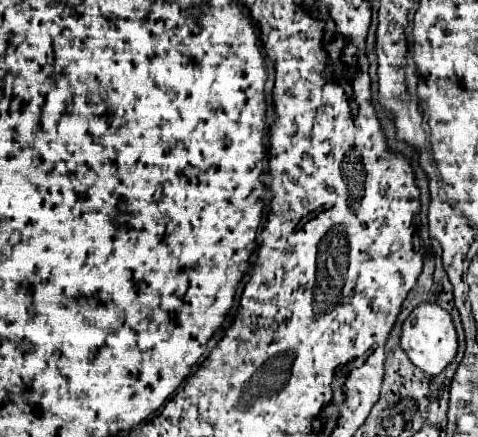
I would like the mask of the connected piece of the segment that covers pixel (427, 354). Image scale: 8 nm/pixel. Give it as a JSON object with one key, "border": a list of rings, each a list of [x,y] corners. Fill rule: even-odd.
{"border":[[[422,303],[418,305],[410,317],[406,319],[404,327],[402,327],[402,337],[400,337],[400,345],[406,351],[408,359],[420,367],[424,373],[436,377],[440,375],[456,357],[458,351],[458,335],[452,323],[452,317],[446,309],[434,305],[434,303]]]}

